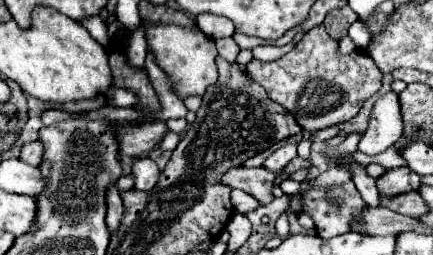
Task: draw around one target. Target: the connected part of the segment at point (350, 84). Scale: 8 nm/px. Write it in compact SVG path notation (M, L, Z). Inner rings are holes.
M324 25L310 29L304 39L298 41L296 49L284 57L270 63L254 59L246 65L246 71L246 75L262 85L274 103L288 109L296 123L308 133L350 121L358 115L364 101L382 85L382 71L376 67L374 59L362 49L342 55L338 51L338 41L324 31Z

